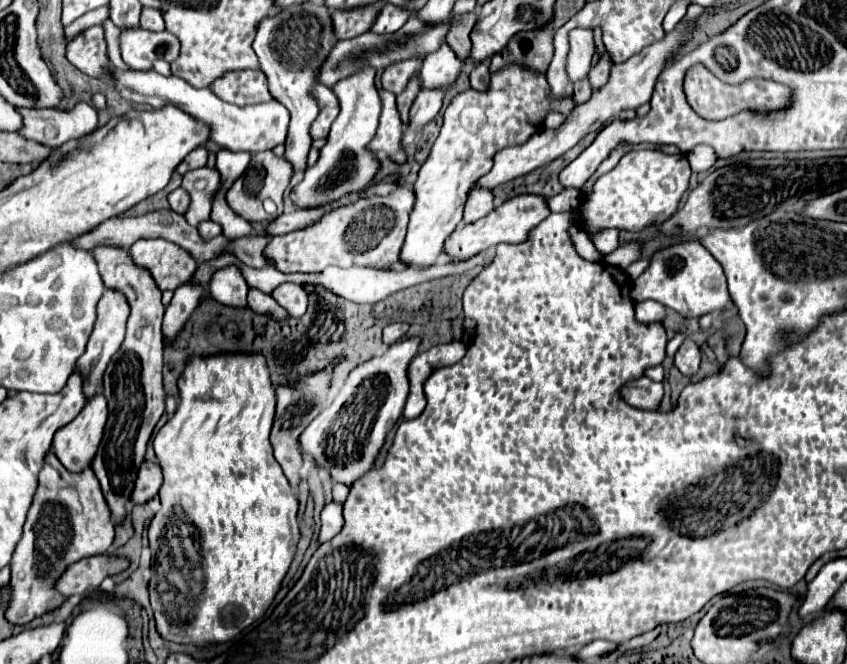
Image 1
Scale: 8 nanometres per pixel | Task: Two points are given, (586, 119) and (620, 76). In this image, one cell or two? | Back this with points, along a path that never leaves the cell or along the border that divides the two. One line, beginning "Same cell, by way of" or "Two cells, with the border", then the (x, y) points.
Same cell, by way of (602, 97)

